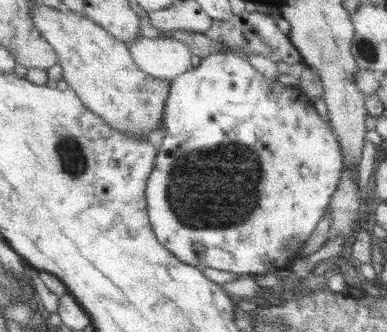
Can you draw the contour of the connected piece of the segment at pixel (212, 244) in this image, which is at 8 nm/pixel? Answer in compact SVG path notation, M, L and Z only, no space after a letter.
M229 49L218 50L201 56L193 69L172 81L166 107L165 126L168 132L162 147L158 150L159 166L154 169L147 188L151 221L163 245L183 262L190 263L201 270L211 267L248 276L278 273L281 270L290 269L303 249L303 242L309 240L309 236L317 229L317 222L321 222L327 214L326 210L337 189L337 184L342 180L344 157L341 156L341 148L329 124L321 120L321 116L317 114L317 110L313 108L311 100L303 94L302 89L299 86L287 86L278 79L267 78L242 53Z

